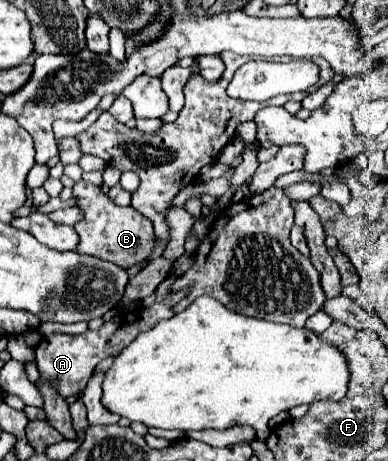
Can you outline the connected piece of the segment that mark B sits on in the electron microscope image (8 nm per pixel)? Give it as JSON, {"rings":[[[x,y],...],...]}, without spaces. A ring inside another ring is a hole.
{"rings":[[[79,180],[73,186],[73,198],[79,200],[77,206],[83,210],[83,220],[79,220],[73,226],[75,232],[79,234],[79,244],[77,244],[75,252],[113,262],[125,270],[129,266],[147,262],[153,248],[157,246],[151,220],[147,220],[132,206],[117,206],[99,186],[85,182],[85,180]]]}

